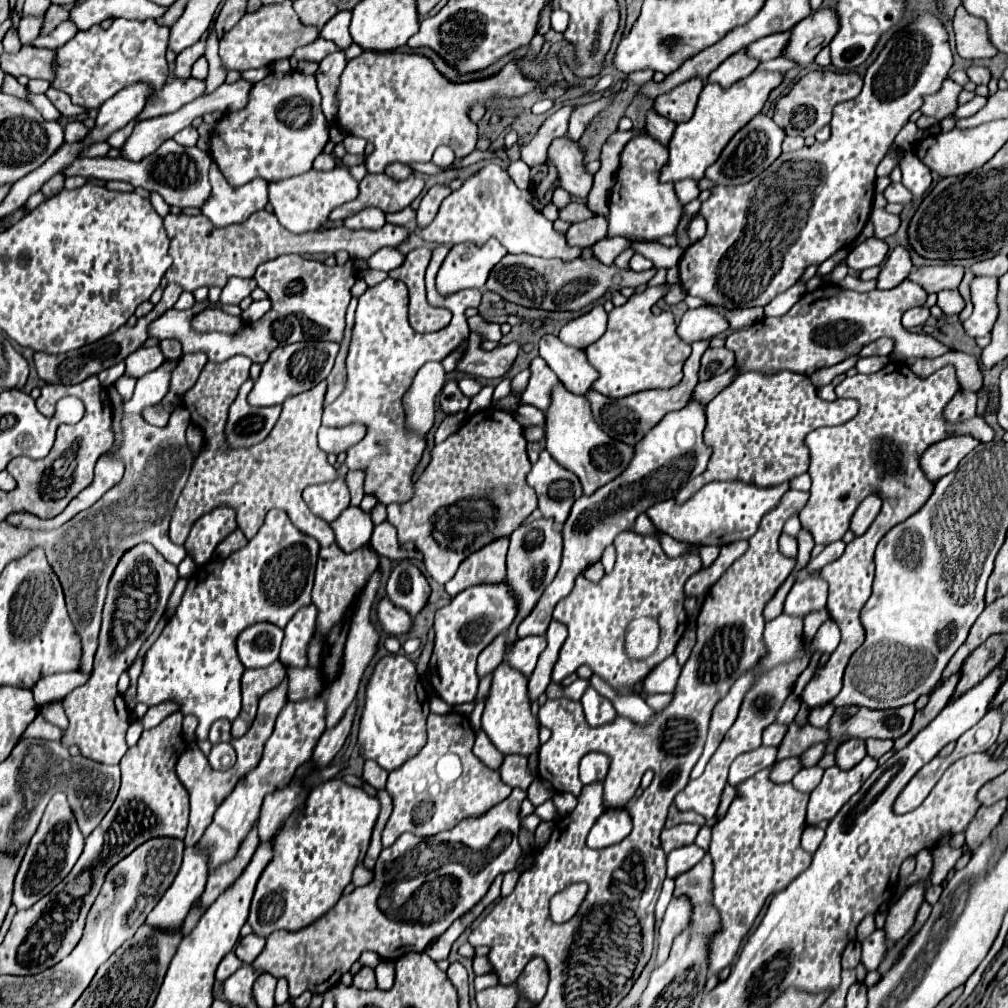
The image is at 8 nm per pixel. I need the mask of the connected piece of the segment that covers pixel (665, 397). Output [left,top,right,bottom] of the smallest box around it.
[586,340,710,444]

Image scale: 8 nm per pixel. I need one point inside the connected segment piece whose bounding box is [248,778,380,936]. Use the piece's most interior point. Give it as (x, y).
(314, 856)

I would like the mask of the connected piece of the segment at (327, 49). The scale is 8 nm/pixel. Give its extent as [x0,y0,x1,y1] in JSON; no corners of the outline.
[294,38,338,62]

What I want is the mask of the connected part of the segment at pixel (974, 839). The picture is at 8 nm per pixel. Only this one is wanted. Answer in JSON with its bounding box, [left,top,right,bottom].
[966,800,1006,850]

